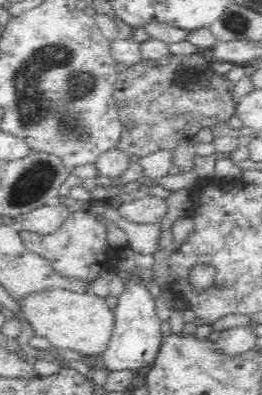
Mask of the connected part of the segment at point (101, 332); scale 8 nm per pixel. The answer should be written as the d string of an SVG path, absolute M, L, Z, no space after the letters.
M64 289L36 293L18 301L26 321L36 335L46 337L56 349L72 349L80 355L101 354L110 343L115 328L115 310L109 308L105 298L94 293L80 293Z

